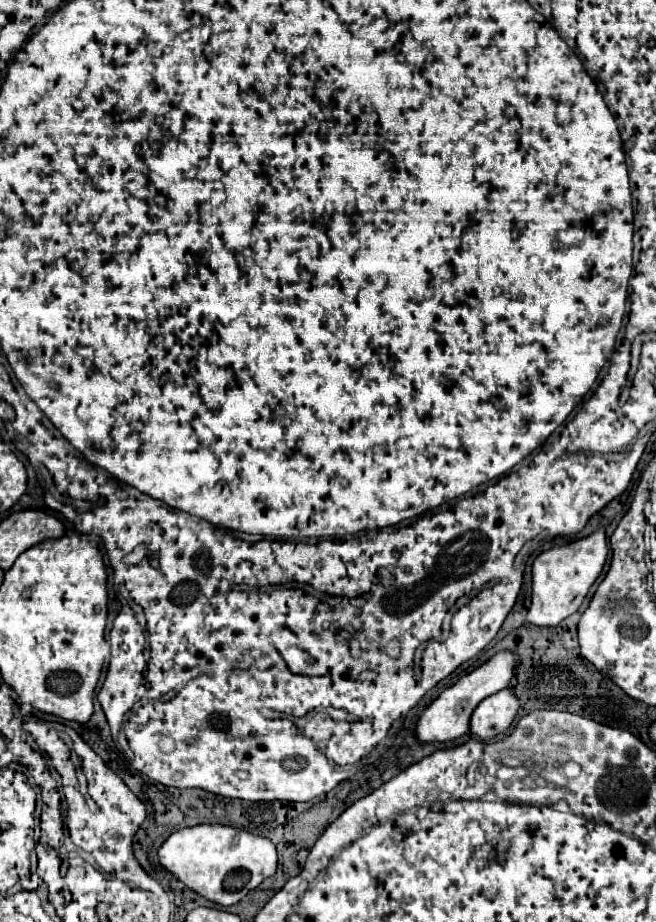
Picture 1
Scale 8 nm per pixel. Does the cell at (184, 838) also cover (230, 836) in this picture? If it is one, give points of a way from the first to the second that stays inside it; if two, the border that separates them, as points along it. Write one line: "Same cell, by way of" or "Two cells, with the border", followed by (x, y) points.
Same cell, by way of (207, 837)

